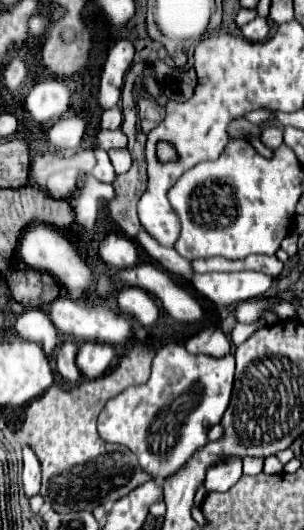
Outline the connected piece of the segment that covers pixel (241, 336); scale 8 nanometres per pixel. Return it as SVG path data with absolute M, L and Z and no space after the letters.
M254 321L254 323L236 323L236 327L232 329L232 341L238 345L242 341L246 341L250 335L254 335L258 329L266 327L266 321Z

